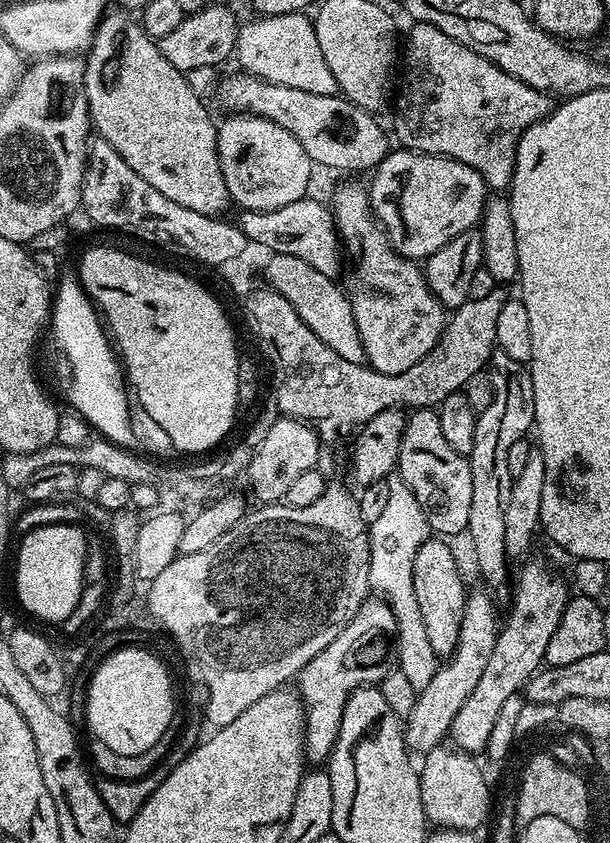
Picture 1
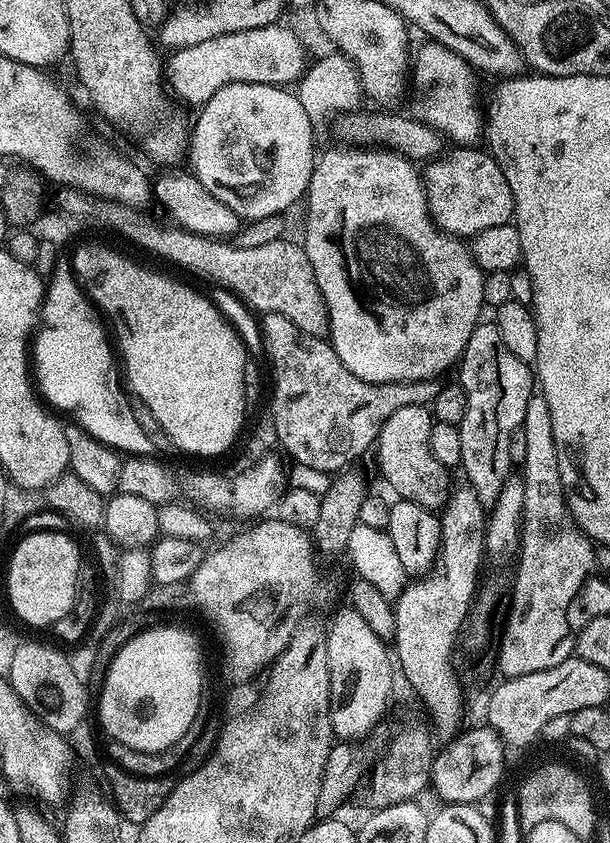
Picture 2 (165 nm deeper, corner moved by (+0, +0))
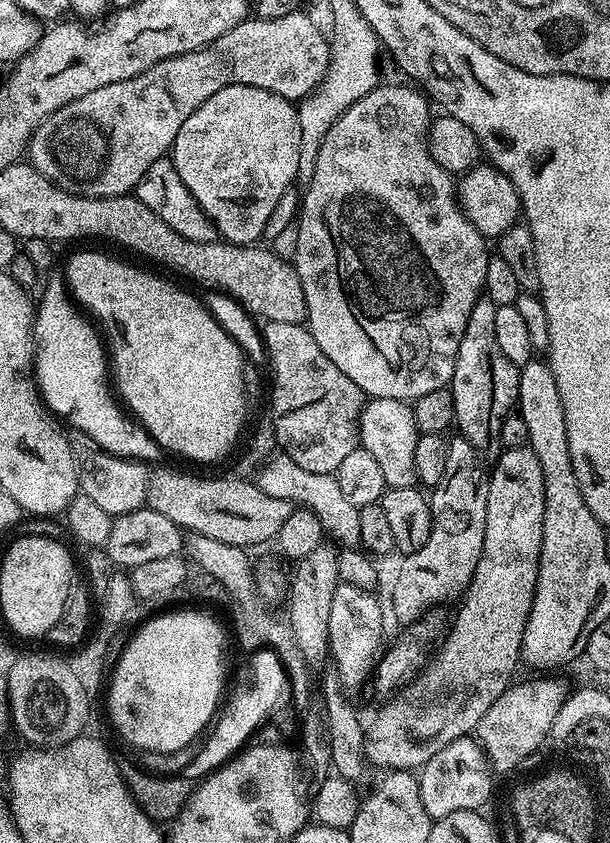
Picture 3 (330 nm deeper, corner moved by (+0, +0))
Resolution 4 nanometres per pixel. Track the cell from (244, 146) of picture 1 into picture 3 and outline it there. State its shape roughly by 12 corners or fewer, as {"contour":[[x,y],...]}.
{"contour":[[235,84],[170,159],[227,243],[297,183],[293,101]]}

